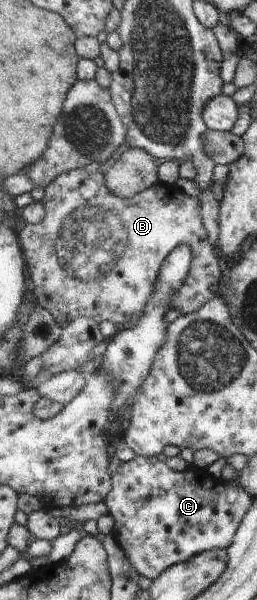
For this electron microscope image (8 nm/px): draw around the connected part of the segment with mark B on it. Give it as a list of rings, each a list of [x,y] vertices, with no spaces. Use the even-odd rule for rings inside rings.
[[[105,167],[91,174],[84,168],[65,172],[44,189],[41,203],[45,208],[45,217],[36,225],[22,227],[19,232],[29,265],[30,293],[35,297],[36,304],[44,307],[61,329],[80,317],[88,317],[98,323],[112,321],[118,328],[123,328],[124,323],[142,317],[144,307],[156,287],[156,279],[160,275],[164,259],[176,248],[186,245],[192,249],[194,262],[187,280],[175,294],[171,309],[179,311],[181,315],[199,312],[208,299],[212,300],[218,293],[222,267],[203,225],[202,203],[198,197],[189,197],[176,185],[161,183],[135,197],[118,197],[108,190],[106,180]],[[94,273],[98,275],[96,281],[92,279]]]

